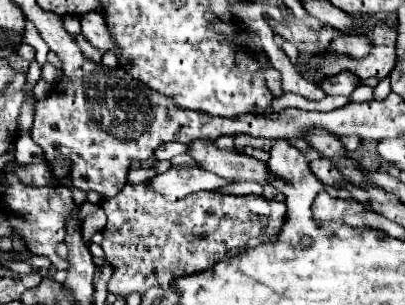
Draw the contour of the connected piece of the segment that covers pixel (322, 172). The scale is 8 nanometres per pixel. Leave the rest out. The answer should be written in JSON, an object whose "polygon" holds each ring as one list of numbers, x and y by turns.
{"polygon":[[324,157,312,161,312,163,310,163,310,169,316,173,316,177,318,177,324,185,332,185,332,183,336,183,336,181,348,183,348,181,340,175,340,171,338,171,328,159,324,159]]}

